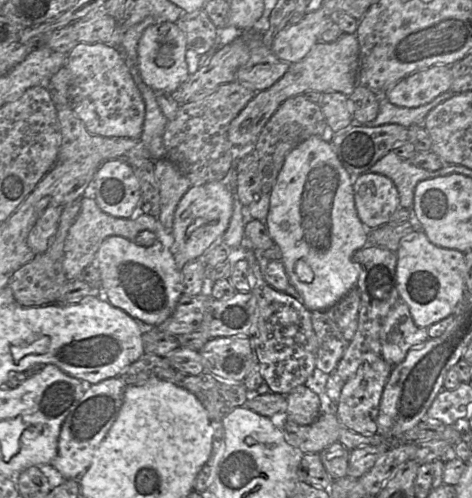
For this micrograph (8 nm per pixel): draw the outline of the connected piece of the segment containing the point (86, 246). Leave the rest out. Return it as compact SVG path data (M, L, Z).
M82 197L80 204L81 209L68 230L63 248L63 269L68 281L78 279L82 270L95 262L96 253L106 238L121 236L134 241L138 233L143 230L155 232L155 227L159 221L158 218L143 212L136 213L129 219L110 216L98 207L94 198Z

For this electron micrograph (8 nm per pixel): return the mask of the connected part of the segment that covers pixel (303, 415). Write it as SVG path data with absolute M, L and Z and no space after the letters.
M306 385L294 388L287 397L285 418L297 425L310 425L321 414L319 396Z

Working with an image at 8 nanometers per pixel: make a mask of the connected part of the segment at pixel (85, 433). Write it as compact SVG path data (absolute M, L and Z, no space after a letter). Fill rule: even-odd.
M119 377L108 378L99 383L91 384L71 407L61 426L58 452L51 463L51 466L65 480L79 480L79 477L90 466L98 445L119 414L126 387L127 385Z

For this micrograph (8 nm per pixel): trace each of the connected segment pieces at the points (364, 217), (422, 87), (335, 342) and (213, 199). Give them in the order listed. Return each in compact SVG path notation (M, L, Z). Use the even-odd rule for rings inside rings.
M371 172L354 178L354 201L361 222L368 230L386 225L392 214L400 208L399 192L394 182L384 175Z
M435 65L403 78L383 95L396 106L417 108L448 92L451 84L450 66Z
M357 286L326 310L311 312L317 338L315 366L327 375L334 372L358 326L360 293Z
M211 181L201 185L192 185L180 199L173 219L172 235L174 246L172 254L176 262L187 262L202 256L217 243L226 231L233 213L235 189L232 190L225 181Z

